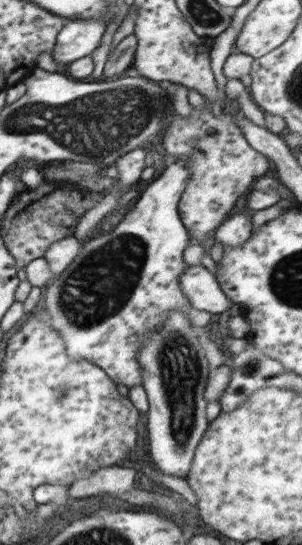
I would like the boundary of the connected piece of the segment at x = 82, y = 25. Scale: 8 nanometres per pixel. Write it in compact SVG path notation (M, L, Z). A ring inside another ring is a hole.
M69 19L57 34L52 58L57 64L67 65L91 56L110 22L111 19Z

